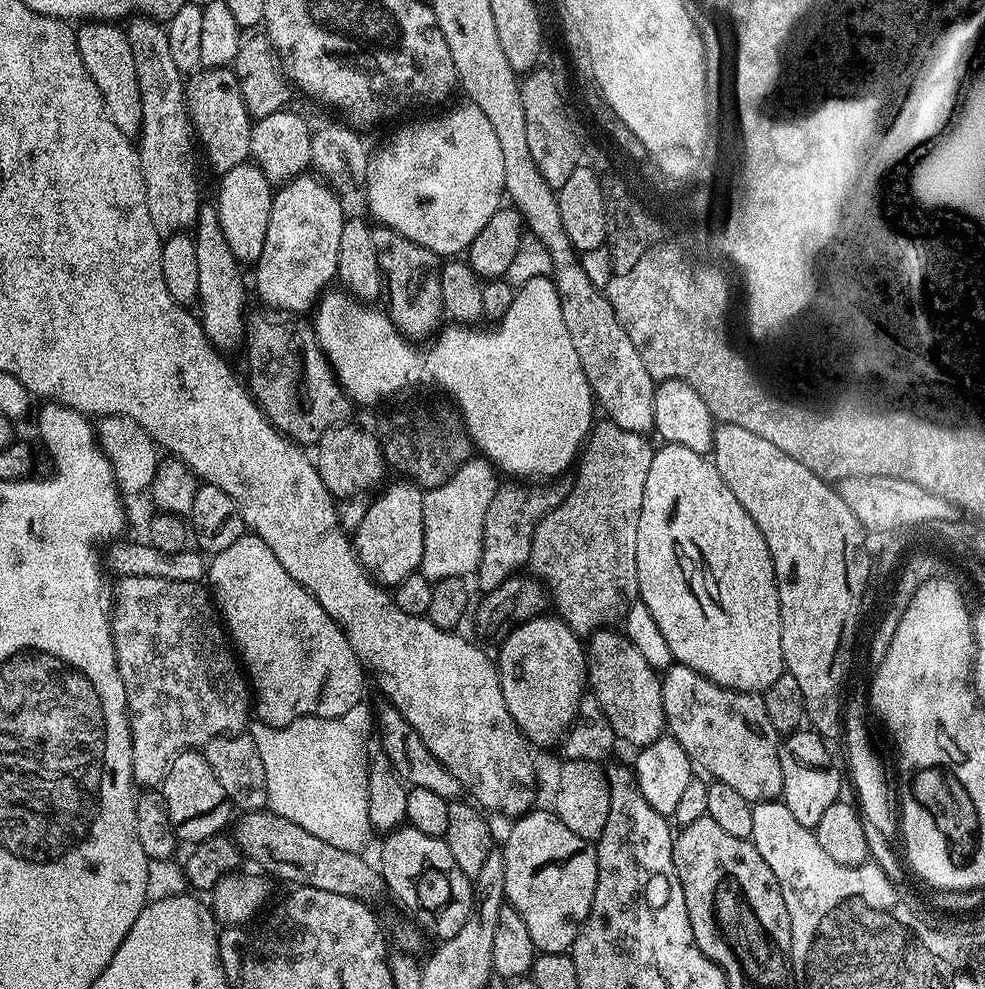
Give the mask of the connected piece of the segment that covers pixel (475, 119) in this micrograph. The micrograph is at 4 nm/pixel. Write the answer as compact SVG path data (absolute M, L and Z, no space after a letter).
M471 102L460 104L457 108L452 108L449 112L442 113L441 116L430 117L429 120L416 120L413 124L404 124L377 152L375 149L371 153L366 177L367 188L368 208L372 211L373 218L380 223L380 226L383 226L389 232L397 232L397 234L404 236L410 242L435 252L441 258L459 257L461 253L471 246L474 238L478 238L482 226L486 226L486 222L501 207L500 196L503 197L505 195L503 146L499 144L498 134L495 133L495 124L490 122L490 118L486 118L481 105Z

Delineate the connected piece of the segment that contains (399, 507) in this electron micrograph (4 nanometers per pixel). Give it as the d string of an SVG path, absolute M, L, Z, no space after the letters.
M415 483L392 484L364 510L364 521L356 527L354 547L360 565L385 586L395 586L419 569L423 558L425 493Z

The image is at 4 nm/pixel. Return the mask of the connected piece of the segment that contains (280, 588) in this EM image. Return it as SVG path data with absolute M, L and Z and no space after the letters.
M245 534L234 546L226 546L226 550L215 553L207 565L206 580L214 593L227 635L246 669L254 693L255 715L257 712L263 723L280 728L303 716L341 716L361 703L366 668L348 641L347 632L336 622L332 612L319 599L316 601L312 597L315 595L278 562L259 536Z

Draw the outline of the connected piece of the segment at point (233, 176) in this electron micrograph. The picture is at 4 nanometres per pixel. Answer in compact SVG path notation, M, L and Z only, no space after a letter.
M252 162L234 166L234 170L223 173L219 180L220 193L217 194L216 200L214 199L214 207L222 226L222 234L237 261L255 262L260 259L262 246L266 246L266 226L270 222L273 185L264 177L263 170Z

